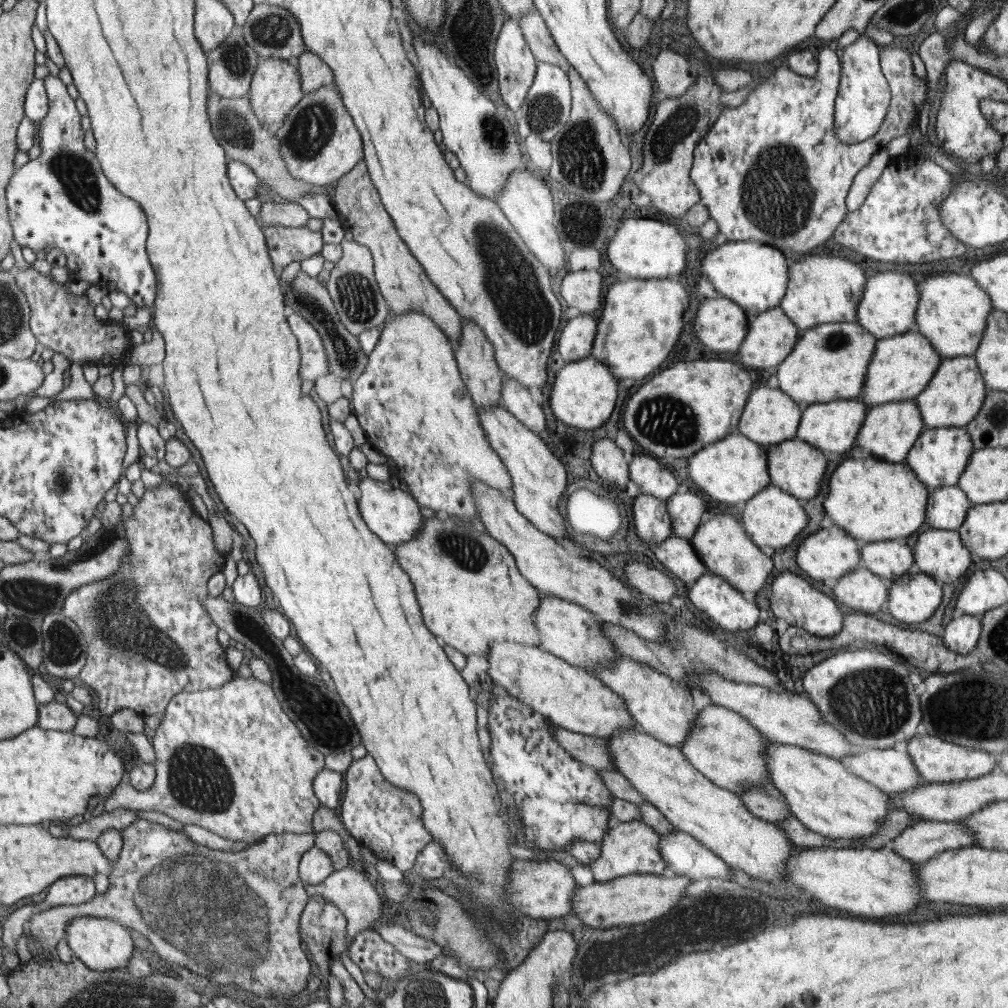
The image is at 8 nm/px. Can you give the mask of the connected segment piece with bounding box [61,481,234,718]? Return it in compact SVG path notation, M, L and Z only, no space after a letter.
M170 481L159 484L155 487L148 487L145 489L142 498L139 498L138 504L134 506L134 514L130 517L122 518L122 525L124 525L125 536L128 540L128 547L130 547L130 554L122 558L122 564L116 574L112 574L110 578L107 578L104 582L94 582L94 584L86 584L86 586L80 586L78 590L74 590L70 596L65 598L63 602L62 612L66 618L75 622L83 632L87 648L87 660L86 664L82 667L81 674L78 677L86 683L90 688L94 689L94 698L96 698L96 706L94 713L97 715L107 714L109 717L122 710L128 708L134 710L143 718L146 716L152 716L152 714L158 717L164 718L166 714L166 708L168 703L180 693L188 691L200 691L208 688L220 688L224 684L230 683L234 678L234 672L228 668L228 662L220 662L220 658L224 658L226 650L220 646L218 642L218 626L214 624L214 619L210 618L210 612L204 606L204 600L208 595L208 580L216 575L216 573L222 571L224 566L224 558L222 554L218 554L216 546L214 546L214 538L212 538L212 528L210 528L209 522L200 518L197 512L194 512L194 508L186 502L186 496L182 492L181 488L178 488L176 484Z

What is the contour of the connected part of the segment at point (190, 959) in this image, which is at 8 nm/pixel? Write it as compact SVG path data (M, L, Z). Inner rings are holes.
M145 819L134 821L121 831L123 847L119 857L114 862L111 874L108 876L110 883L108 891L104 895L96 895L94 899L82 904L50 907L49 910L35 914L30 919L29 924L29 940L35 952L41 951L43 955L50 955L50 951L56 948L58 941L66 936L66 930L70 922L83 918L83 916L95 916L117 920L119 923L124 924L125 927L133 928L144 934L149 942L154 945L155 951L163 962L176 966L180 978L192 984L192 987L200 988L200 992L204 992L205 997L210 1001L214 1000L217 995L213 987L215 981L224 984L224 982L270 982L270 980L282 980L280 994L290 992L292 996L308 989L308 980L312 980L312 973L316 972L316 969L313 960L310 958L308 945L303 941L302 920L304 908L308 906L308 900L313 896L306 892L306 884L304 884L303 877L300 876L300 861L303 854L315 846L315 833L267 835L266 838L261 839L260 843L246 847L241 851L228 851L223 846L206 848L204 844L198 844L195 840L183 834L183 831L168 829L162 824Z

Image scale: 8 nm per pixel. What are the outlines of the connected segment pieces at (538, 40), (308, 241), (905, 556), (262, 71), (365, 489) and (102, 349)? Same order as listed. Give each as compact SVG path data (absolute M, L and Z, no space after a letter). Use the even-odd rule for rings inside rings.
M534 8L519 18L520 29L531 54L538 64L549 63L562 67L567 73L571 69L568 60L562 56L546 27L542 15Z
M269 224L264 227L264 232L267 233L268 248L271 249L276 272L280 274L290 262L306 260L312 254L318 254L323 250L323 234L308 226L288 227L282 224Z
M894 540L872 542L860 549L865 568L880 576L886 589L915 564L913 550Z
M272 58L260 60L248 95L260 123L273 128L287 118L292 108L303 100L302 80L299 70L291 66L288 61Z
M366 477L360 480L360 500L359 508L364 521L367 522L368 529L372 530L376 536L382 538L387 544L398 546L404 542L412 541L418 536L424 517L420 512L420 505L412 495L394 488L392 483L382 482Z
M34 267L19 271L12 270L17 278L18 286L25 292L30 303L29 325L37 341L56 353L62 353L71 364L96 363L110 357L115 366L126 364L127 352L130 351L130 329L123 326L122 321L105 319L96 321L95 310L88 303L86 295L78 297L68 292L68 286L60 285L51 276L42 275Z

